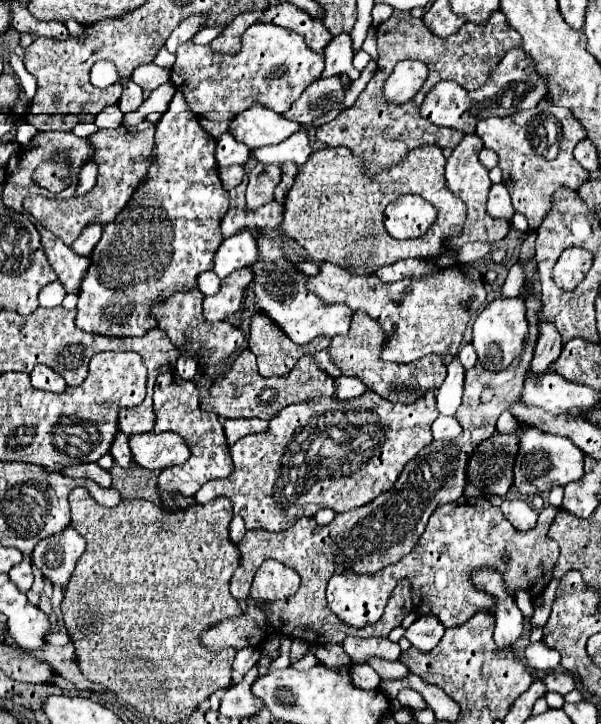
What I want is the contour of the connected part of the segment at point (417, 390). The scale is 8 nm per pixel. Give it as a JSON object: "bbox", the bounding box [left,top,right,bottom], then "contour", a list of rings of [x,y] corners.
{"bbox":[327,312,447,404],"contour":[[[355,312],[347,336],[335,336],[327,350],[333,358],[333,362],[341,368],[341,372],[345,376],[361,378],[369,386],[369,390],[373,390],[375,394],[379,394],[381,398],[385,398],[389,402],[411,404],[411,402],[423,398],[425,392],[437,390],[443,384],[443,380],[447,376],[443,356],[429,354],[411,364],[385,362],[385,360],[381,360],[381,344],[383,342],[385,342],[385,336],[383,336],[383,330],[379,328],[377,320],[371,320],[371,316],[367,316],[365,312]]]}

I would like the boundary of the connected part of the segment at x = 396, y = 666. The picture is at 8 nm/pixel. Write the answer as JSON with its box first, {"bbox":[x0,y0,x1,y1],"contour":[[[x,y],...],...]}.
{"bbox":[367,660,407,680],"contour":[[[367,660],[367,664],[381,676],[381,680],[395,680],[395,678],[403,678],[407,676],[407,668],[403,668],[403,664],[399,664],[399,660],[395,662],[387,662],[387,660]]]}

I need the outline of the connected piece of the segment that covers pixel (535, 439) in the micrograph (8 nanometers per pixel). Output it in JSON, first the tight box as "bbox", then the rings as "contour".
{"bbox":[497,410,583,494],"contour":[[[505,410],[505,414],[499,416],[497,430],[519,432],[521,444],[519,444],[519,456],[515,458],[515,468],[513,468],[513,486],[521,494],[539,494],[539,492],[551,490],[553,486],[565,486],[583,476],[583,452],[565,436],[545,434],[535,428],[523,428],[521,424],[517,424],[517,420],[511,416],[509,410]]]}

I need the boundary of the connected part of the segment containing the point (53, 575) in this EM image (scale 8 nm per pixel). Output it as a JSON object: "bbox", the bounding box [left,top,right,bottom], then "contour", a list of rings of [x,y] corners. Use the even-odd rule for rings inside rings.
{"bbox":[33,526,85,586],"contour":[[[67,526],[63,532],[41,540],[33,550],[33,564],[53,584],[65,586],[77,560],[85,552],[85,538]]]}

